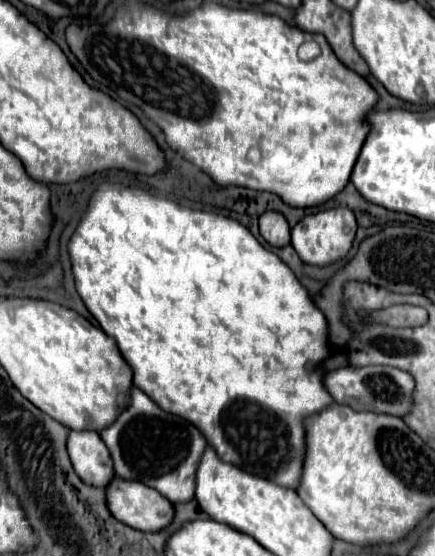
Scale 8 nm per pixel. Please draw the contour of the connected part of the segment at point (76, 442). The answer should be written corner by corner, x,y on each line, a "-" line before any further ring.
69,429
67,449
75,473
81,481
97,487
105,487
113,477
113,465
105,443
97,431
75,431

